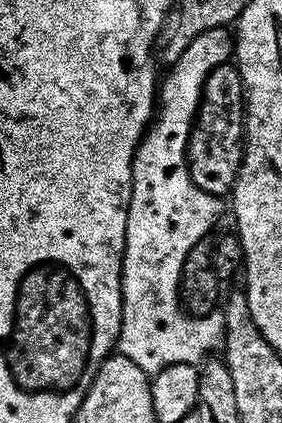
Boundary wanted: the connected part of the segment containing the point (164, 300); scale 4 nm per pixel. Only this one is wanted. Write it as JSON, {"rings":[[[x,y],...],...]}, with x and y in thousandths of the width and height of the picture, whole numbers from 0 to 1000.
{"rings":[[[780,61],[777,66],[738,69],[713,76],[706,85],[691,85],[677,95],[677,104],[649,118],[649,128],[635,132],[635,142],[603,154],[599,175],[567,191],[560,206],[560,239],[550,251],[550,272],[532,300],[521,305],[514,322],[486,345],[482,359],[472,364],[468,383],[468,463],[457,475],[454,515],[450,515],[450,558],[443,560],[440,615],[429,622],[429,792],[415,797],[415,818],[422,835],[450,842],[465,851],[479,851],[479,861],[493,861],[493,870],[511,875],[518,884],[539,889],[560,884],[578,870],[592,870],[606,861],[709,861],[745,844],[759,832],[787,825],[798,806],[798,747],[794,740],[759,738],[752,742],[674,742],[649,730],[649,707],[638,697],[645,634],[660,619],[660,605],[677,586],[702,572],[730,565],[734,556],[773,525],[787,501],[794,478],[773,461],[723,454],[706,444],[684,426],[677,426],[667,400],[667,340],[670,326],[684,310],[684,296],[695,288],[699,262],[709,260],[713,227],[734,182],[759,161],[809,149],[833,123],[833,90],[809,64]]]}

